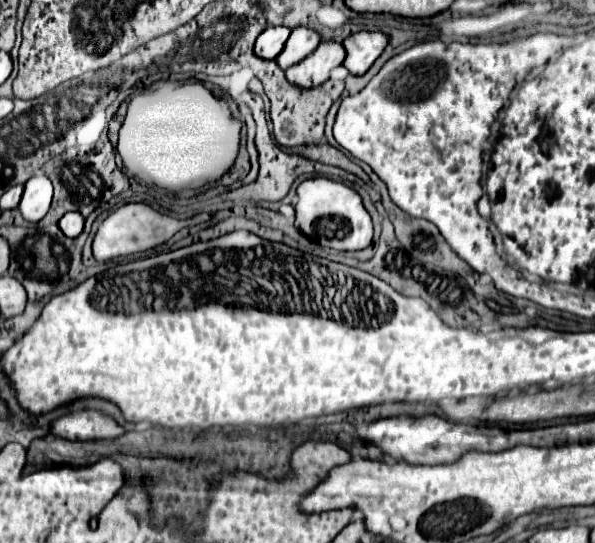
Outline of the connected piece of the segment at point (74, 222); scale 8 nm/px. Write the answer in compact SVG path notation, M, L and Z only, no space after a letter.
M65 214L61 220L59 220L59 228L63 230L63 234L67 238L77 238L81 232L83 232L83 224L85 224L85 218L81 214Z

